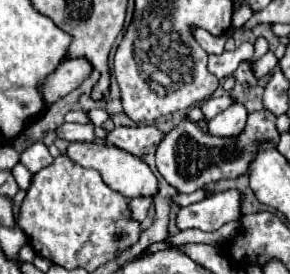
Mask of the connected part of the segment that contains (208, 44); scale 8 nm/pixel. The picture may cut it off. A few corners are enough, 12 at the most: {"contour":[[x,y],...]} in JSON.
{"contour":[[194,29],[200,47],[210,55],[220,55],[228,35],[210,37],[204,29]]}

